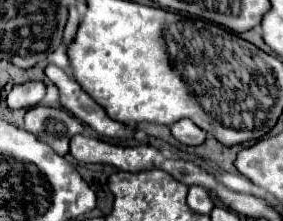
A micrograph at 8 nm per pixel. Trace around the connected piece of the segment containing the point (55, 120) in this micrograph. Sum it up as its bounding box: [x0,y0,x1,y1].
[26,105,82,155]

